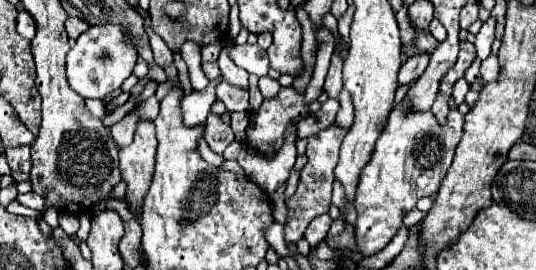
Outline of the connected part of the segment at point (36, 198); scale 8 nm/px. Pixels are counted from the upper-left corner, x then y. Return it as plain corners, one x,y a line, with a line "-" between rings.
25,193
25,195
17,195
17,201
21,203
21,205
25,205
25,207
31,207
31,209
37,209
37,211
41,211
43,207
45,207
45,199
41,197
41,195
37,195
37,193

